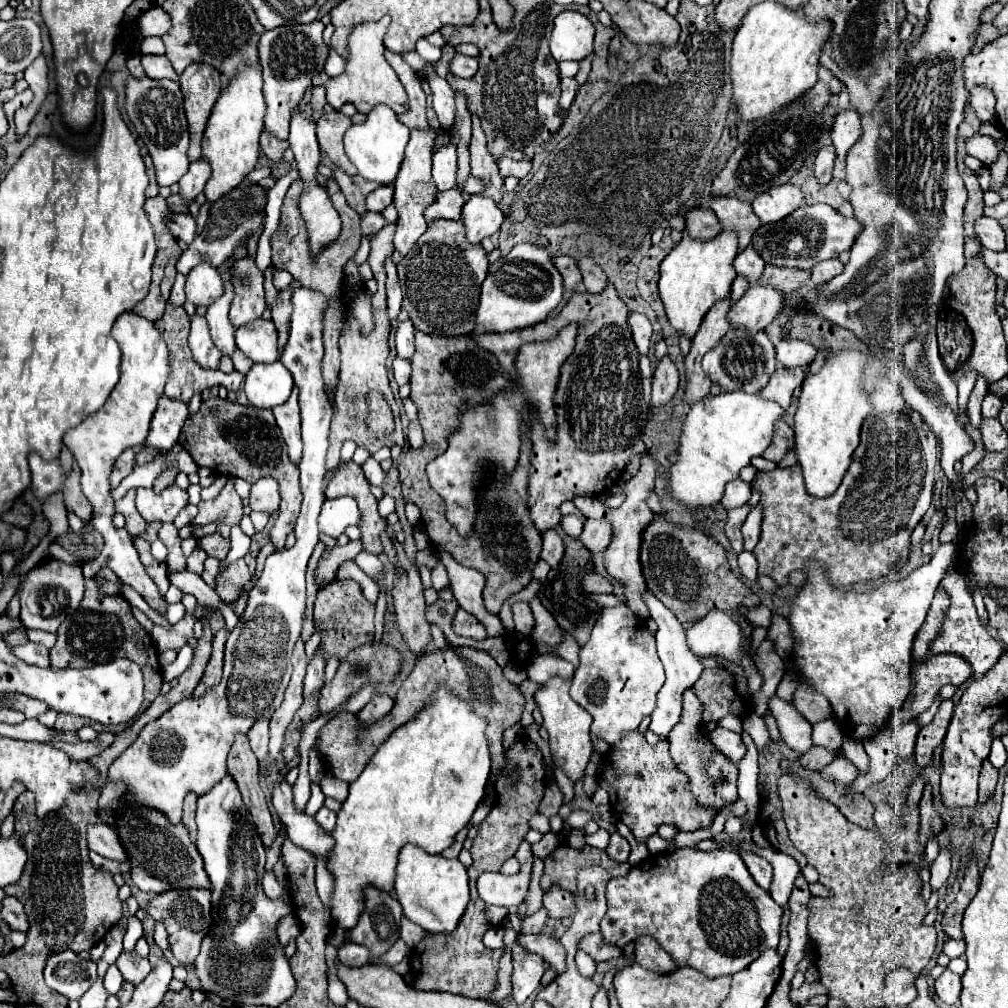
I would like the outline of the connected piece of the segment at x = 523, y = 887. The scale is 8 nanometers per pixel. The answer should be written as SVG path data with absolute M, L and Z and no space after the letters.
M522 842L518 852L514 854L522 868L514 876L506 876L502 872L486 872L478 878L478 894L486 904L492 906L518 906L528 892L530 884L530 870L532 870L532 850L530 842Z

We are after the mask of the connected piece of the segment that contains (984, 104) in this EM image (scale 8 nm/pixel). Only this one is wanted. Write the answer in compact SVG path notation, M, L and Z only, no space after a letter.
M974 86L970 90L970 104L976 112L976 116L980 120L992 120L996 116L994 112L994 104L996 104L996 98L994 94L990 92L990 88L984 88L984 86Z

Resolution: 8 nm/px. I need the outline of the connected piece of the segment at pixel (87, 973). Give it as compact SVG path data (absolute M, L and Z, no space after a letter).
M72 950L58 952L48 958L44 980L54 992L64 994L70 1000L80 1000L96 982L96 964L80 958Z

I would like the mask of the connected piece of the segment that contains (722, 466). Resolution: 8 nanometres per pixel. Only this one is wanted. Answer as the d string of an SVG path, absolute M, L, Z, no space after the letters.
M744 390L736 392L720 392L718 396L704 396L700 402L696 402L690 410L690 414L684 420L684 430L680 436L680 458L670 470L670 484L668 490L678 498L680 502L688 506L712 506L716 504L724 494L724 484L728 480L738 478L740 468L748 466L754 456L760 456L772 442L774 426L784 416L784 408L780 408L778 402L766 400L760 396L760 392L748 394Z

